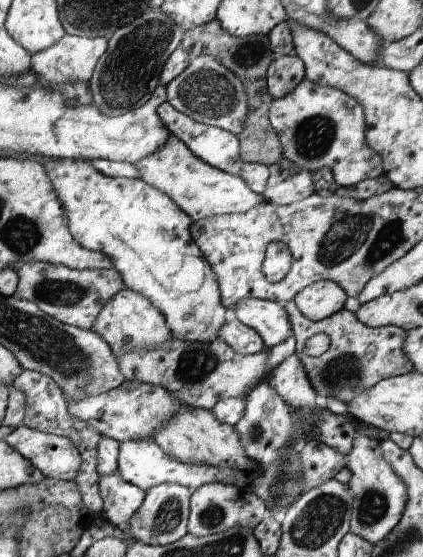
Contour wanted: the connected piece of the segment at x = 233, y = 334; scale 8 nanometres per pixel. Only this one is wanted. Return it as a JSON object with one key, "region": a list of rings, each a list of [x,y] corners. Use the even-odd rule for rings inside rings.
{"region":[[[239,319],[226,322],[219,331],[220,339],[225,341],[231,348],[242,355],[252,355],[267,349],[265,341],[255,329],[249,328]]]}

